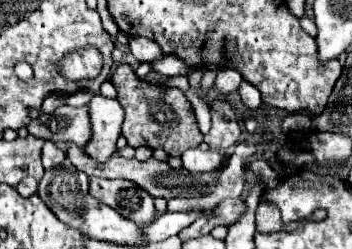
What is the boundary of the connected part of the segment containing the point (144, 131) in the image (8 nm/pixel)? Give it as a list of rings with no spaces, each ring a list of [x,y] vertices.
[[[121,64],[111,82],[115,84],[119,92],[119,102],[125,110],[125,122],[123,122],[123,136],[127,138],[127,144],[133,148],[149,146],[149,148],[163,148],[169,156],[181,156],[189,148],[197,148],[203,140],[203,134],[197,126],[197,118],[193,114],[191,104],[187,102],[185,94],[179,88],[165,88],[161,84],[149,84],[139,80],[131,66]]]

